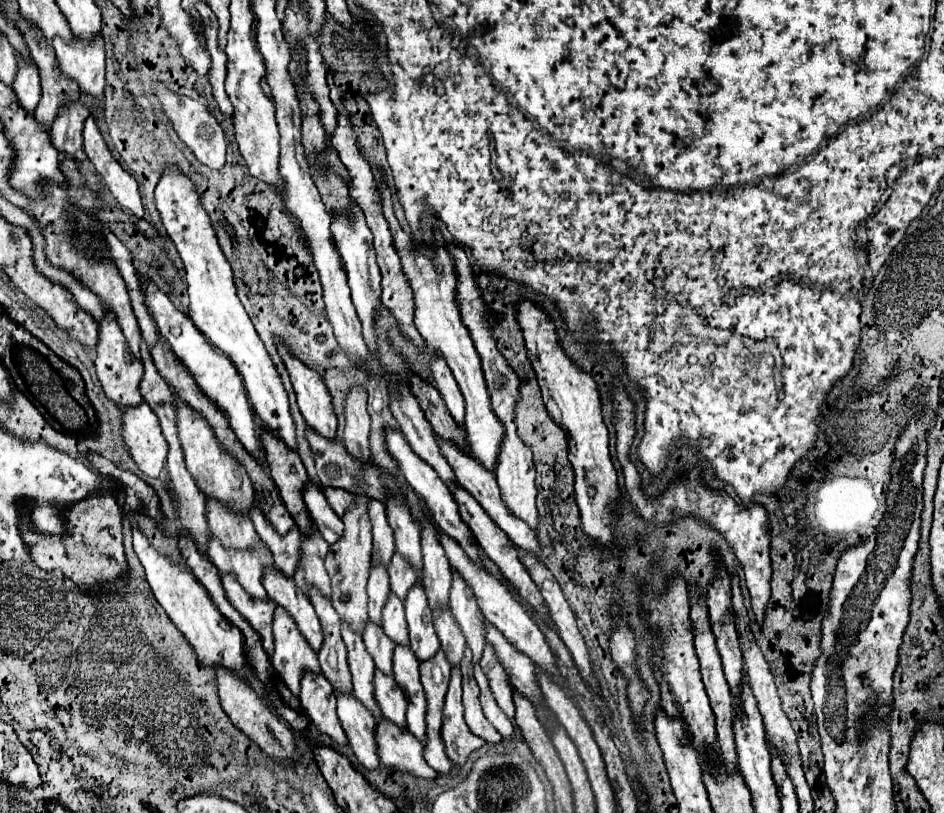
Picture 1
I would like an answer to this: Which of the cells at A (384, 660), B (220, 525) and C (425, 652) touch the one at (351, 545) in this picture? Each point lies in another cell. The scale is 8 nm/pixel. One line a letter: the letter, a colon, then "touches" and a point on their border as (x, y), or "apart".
A: touches (365, 626)
B: apart
C: apart

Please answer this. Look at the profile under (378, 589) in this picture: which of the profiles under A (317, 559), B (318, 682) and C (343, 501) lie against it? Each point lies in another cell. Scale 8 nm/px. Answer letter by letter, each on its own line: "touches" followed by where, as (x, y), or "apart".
A: apart
B: apart
C: apart

